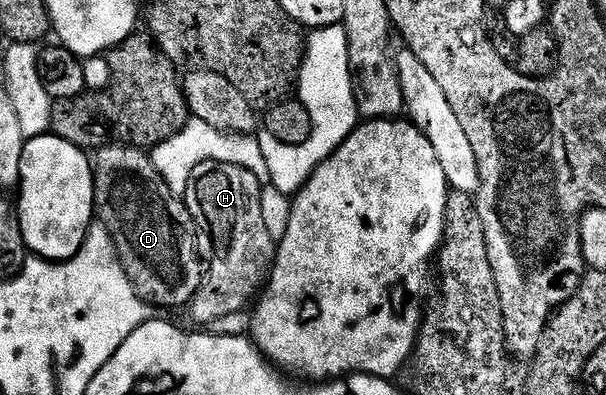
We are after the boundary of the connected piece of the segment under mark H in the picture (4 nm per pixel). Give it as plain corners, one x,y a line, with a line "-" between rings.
206,161
199,165
193,178
187,203
198,225
206,225
212,231
217,260
196,290
190,310
194,322
210,325
222,321
222,317
230,317
230,313
245,310
261,294
272,260
277,258
278,243
271,239
262,221
262,185
250,169
222,161

